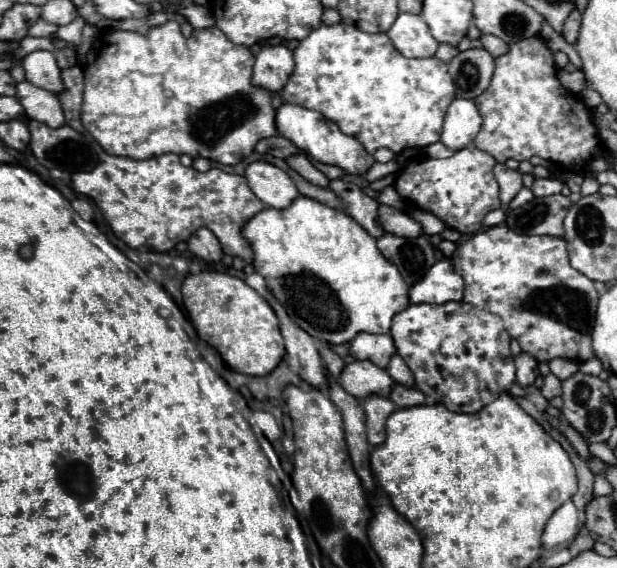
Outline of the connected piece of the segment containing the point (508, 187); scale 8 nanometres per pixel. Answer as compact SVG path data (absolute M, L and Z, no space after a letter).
M497 163L493 169L495 179L501 187L501 203L503 207L509 205L509 201L519 193L519 189L523 187L521 183L521 173L519 171L513 171L513 169L507 169L503 163Z

